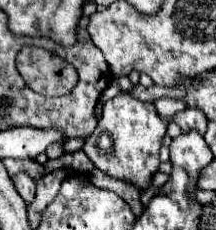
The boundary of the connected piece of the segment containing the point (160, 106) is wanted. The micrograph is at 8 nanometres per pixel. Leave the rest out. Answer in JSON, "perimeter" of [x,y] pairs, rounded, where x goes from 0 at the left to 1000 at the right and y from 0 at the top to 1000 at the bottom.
{"perimeter":[[[745,426],[745,435],[718,443],[718,470],[727,470],[727,487],[736,487],[745,513],[792,522],[792,504],[801,504],[810,487],[847,478],[856,452],[847,452],[847,443],[819,443],[819,435],[764,435],[764,426]]]}

